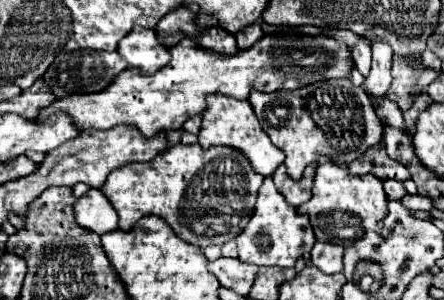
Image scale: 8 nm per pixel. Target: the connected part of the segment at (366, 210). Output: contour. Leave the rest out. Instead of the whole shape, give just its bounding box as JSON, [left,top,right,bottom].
[300,163,388,241]

